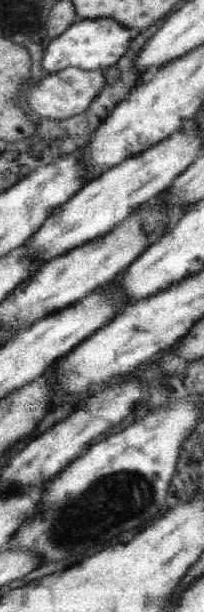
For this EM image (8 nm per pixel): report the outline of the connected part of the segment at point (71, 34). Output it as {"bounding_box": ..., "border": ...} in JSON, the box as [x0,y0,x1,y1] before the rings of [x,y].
{"bounding_box":[41,19,137,72],"border":[[[93,19],[93,21],[81,21],[71,25],[63,35],[52,39],[47,45],[41,67],[45,71],[58,72],[65,68],[81,68],[86,70],[107,69],[118,63],[129,49],[133,37],[137,38],[137,31],[125,29],[117,21],[111,19]]]}

